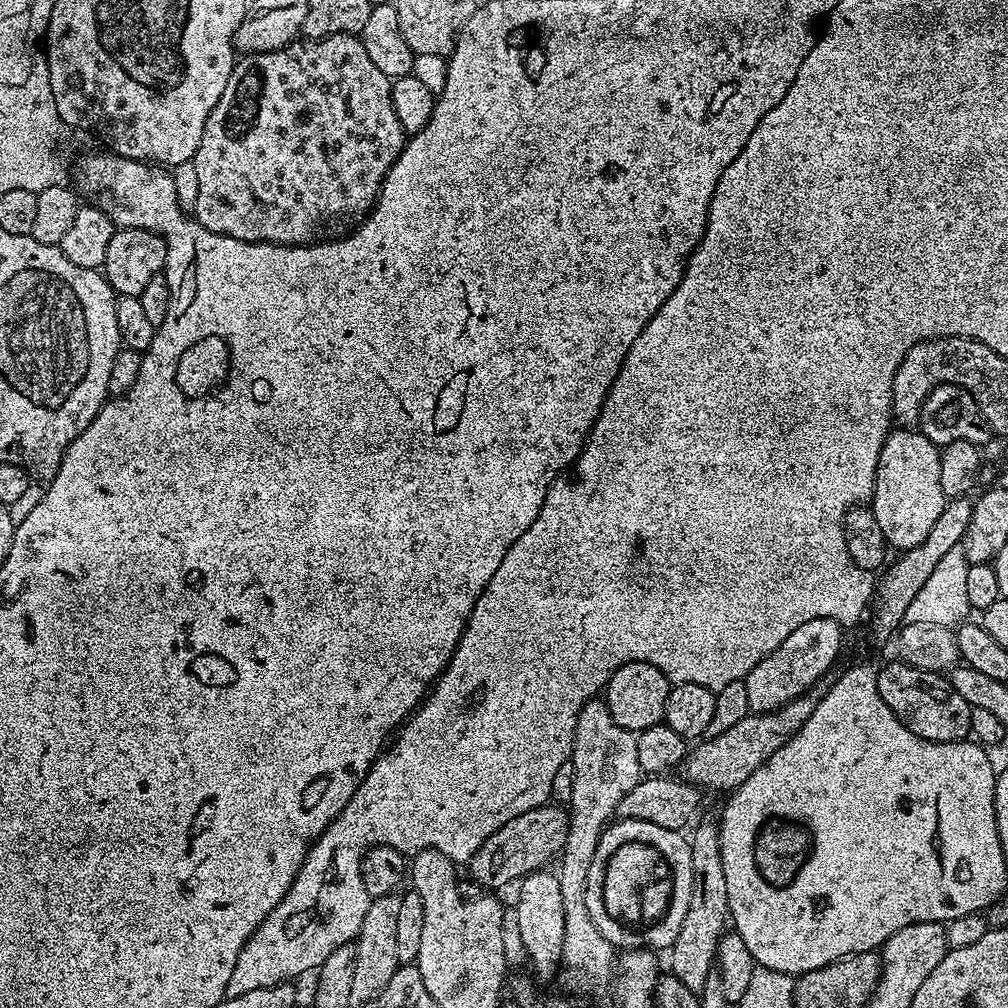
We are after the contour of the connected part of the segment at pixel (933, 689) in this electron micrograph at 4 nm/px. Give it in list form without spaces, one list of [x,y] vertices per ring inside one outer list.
[[[903,662],[888,664],[877,671],[876,695],[886,702],[886,706],[890,706],[890,710],[913,734],[923,740],[932,740],[935,744],[953,744],[971,733],[972,707],[939,672],[923,672]]]

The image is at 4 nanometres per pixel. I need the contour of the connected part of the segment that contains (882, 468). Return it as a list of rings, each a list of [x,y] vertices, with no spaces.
[[[897,427],[889,431],[878,458],[876,485],[870,501],[878,530],[882,530],[889,549],[905,550],[922,543],[942,514],[945,503],[940,448],[911,427]]]

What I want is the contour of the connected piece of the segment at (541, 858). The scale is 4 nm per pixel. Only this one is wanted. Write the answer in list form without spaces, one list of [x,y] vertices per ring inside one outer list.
[[[549,802],[541,808],[526,810],[514,818],[510,818],[466,862],[467,875],[483,885],[485,889],[504,888],[507,884],[515,885],[536,872],[547,860],[555,861],[564,850],[568,833],[568,813],[563,807]]]

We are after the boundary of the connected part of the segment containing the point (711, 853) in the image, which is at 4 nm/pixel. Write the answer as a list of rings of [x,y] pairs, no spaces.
[[[712,819],[698,824],[691,829],[693,832],[692,836],[690,835],[690,874],[692,875],[690,906],[686,906],[686,918],[682,918],[682,930],[678,930],[678,938],[674,938],[670,949],[672,955],[670,972],[691,992],[700,994],[710,970],[717,963],[716,952],[720,949],[721,936],[725,935],[729,927],[730,917],[726,873],[722,870],[719,823]]]

